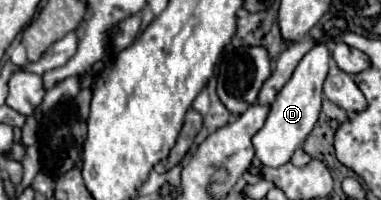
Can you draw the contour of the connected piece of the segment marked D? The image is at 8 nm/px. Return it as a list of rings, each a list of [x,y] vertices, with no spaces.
[[[318,43],[304,55],[292,79],[278,93],[276,101],[270,107],[264,127],[252,139],[256,147],[256,159],[260,165],[280,167],[290,163],[294,151],[304,145],[304,141],[316,127],[322,109],[322,85],[324,85],[324,77],[328,77],[328,61],[330,61],[330,51],[326,49],[324,43]]]

